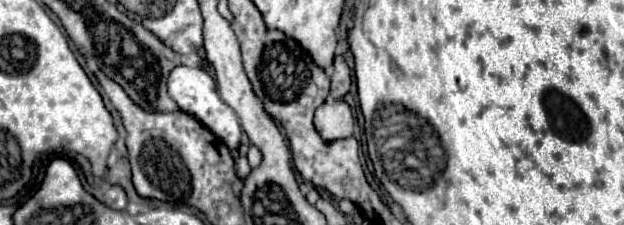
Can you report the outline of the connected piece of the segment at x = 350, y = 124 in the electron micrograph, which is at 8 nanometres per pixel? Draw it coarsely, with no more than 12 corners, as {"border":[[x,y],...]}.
{"border":[[328,98],[314,114],[326,142],[352,136],[350,106]]}

